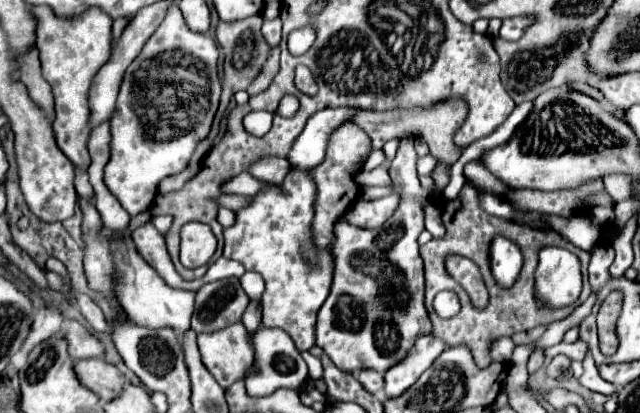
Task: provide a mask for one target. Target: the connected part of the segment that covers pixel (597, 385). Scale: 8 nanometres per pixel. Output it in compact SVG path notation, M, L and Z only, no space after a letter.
M588 355L584 359L584 375L580 377L580 383L584 387L588 387L590 391L596 391L596 393L602 393L602 395L614 395L618 391L616 385L610 385L608 381L604 381L596 369L596 363L592 359L592 355Z

